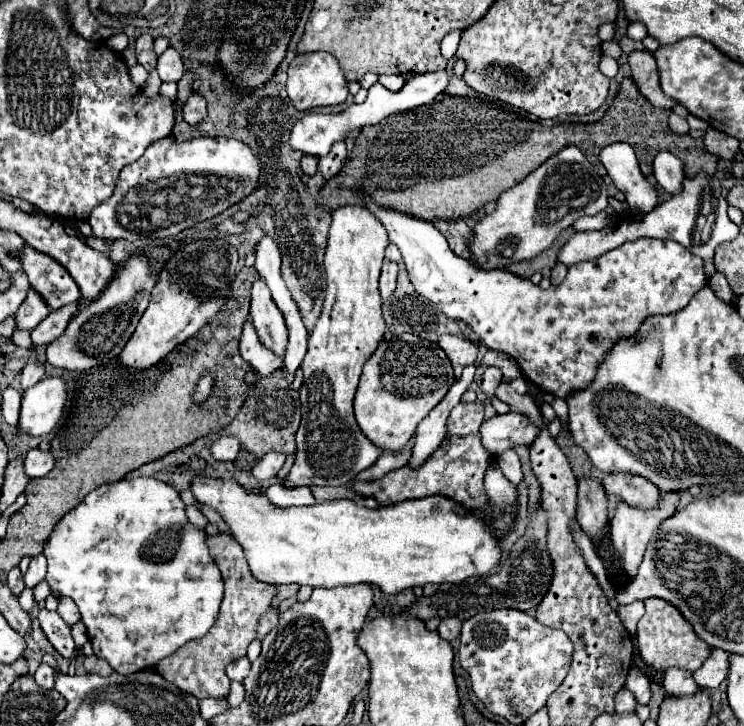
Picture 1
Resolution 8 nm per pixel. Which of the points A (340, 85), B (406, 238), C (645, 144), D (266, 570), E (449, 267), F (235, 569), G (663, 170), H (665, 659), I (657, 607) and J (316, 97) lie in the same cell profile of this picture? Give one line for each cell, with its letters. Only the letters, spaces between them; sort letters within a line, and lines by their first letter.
A J
B E
C
D
F
G
H I

